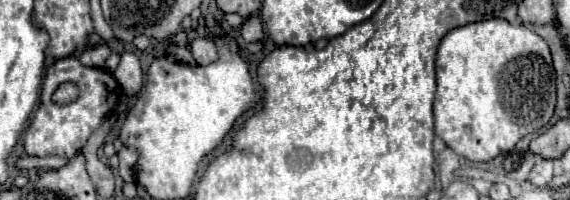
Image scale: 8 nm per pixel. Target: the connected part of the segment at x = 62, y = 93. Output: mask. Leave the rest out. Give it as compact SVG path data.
M63 83L53 94L52 100L60 105L70 103L78 97L78 91L78 87L73 83Z

